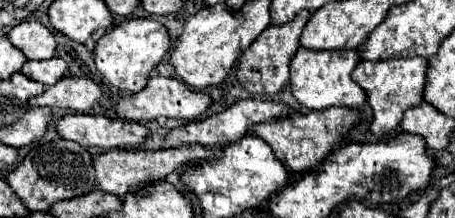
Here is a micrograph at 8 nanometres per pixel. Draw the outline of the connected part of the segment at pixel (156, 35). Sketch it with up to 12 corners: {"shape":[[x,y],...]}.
{"shape":[[131,18],[95,46],[95,66],[139,92],[171,48],[153,18]]}

